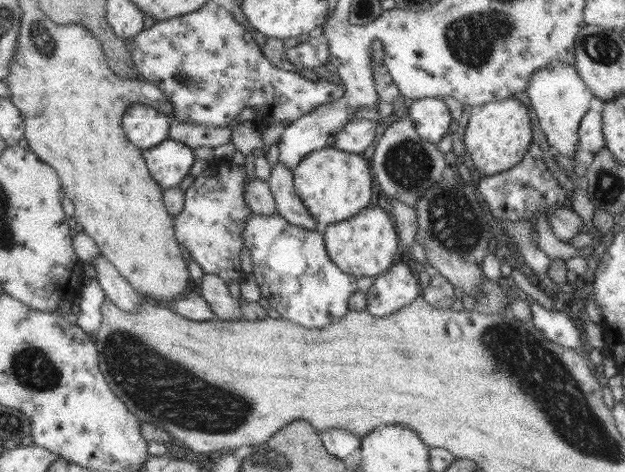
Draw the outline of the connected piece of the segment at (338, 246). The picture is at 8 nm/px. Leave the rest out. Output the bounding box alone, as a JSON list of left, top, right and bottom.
[321,205,398,279]

